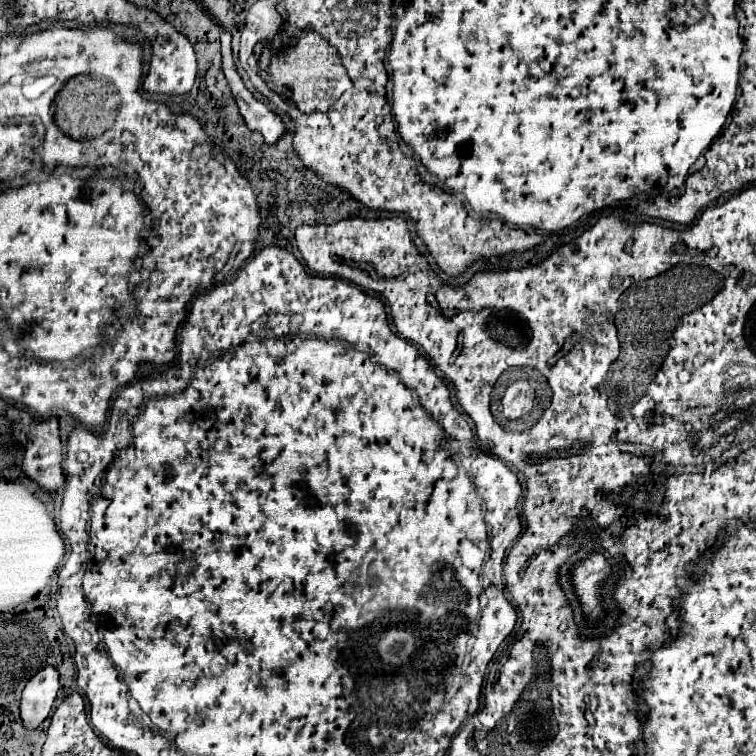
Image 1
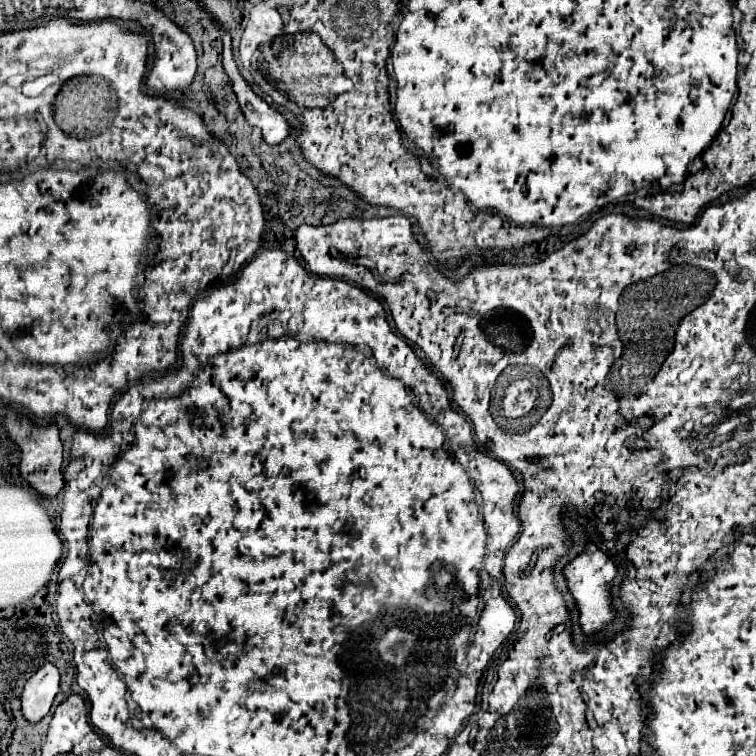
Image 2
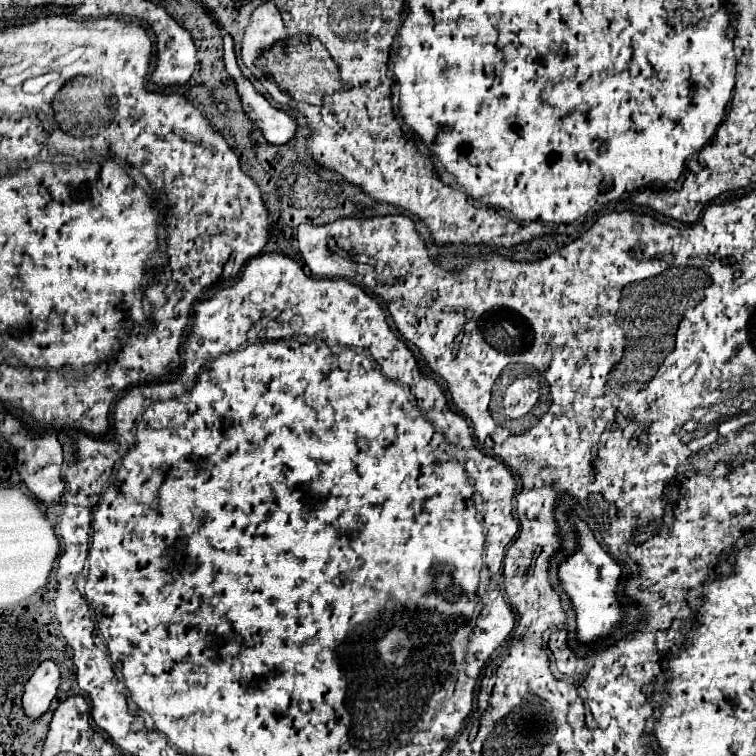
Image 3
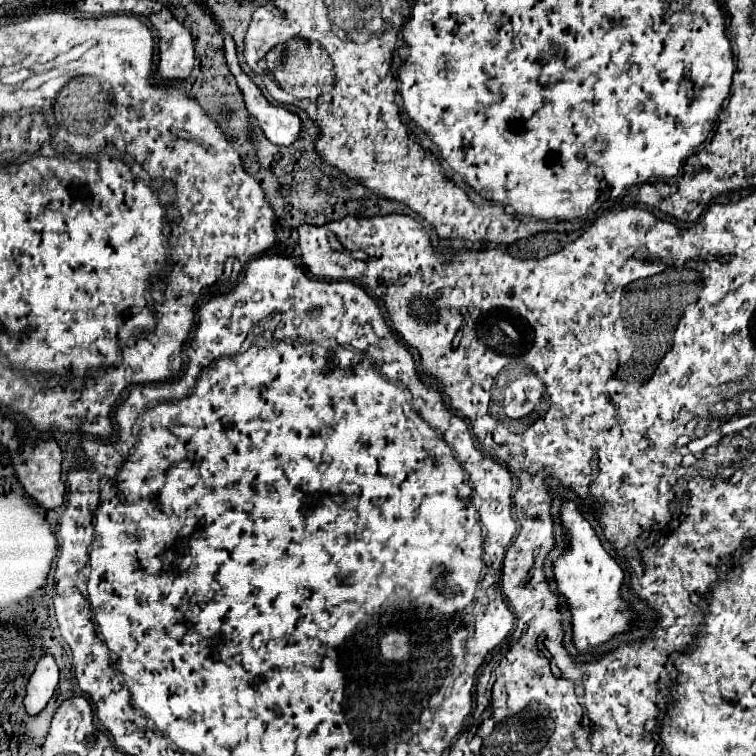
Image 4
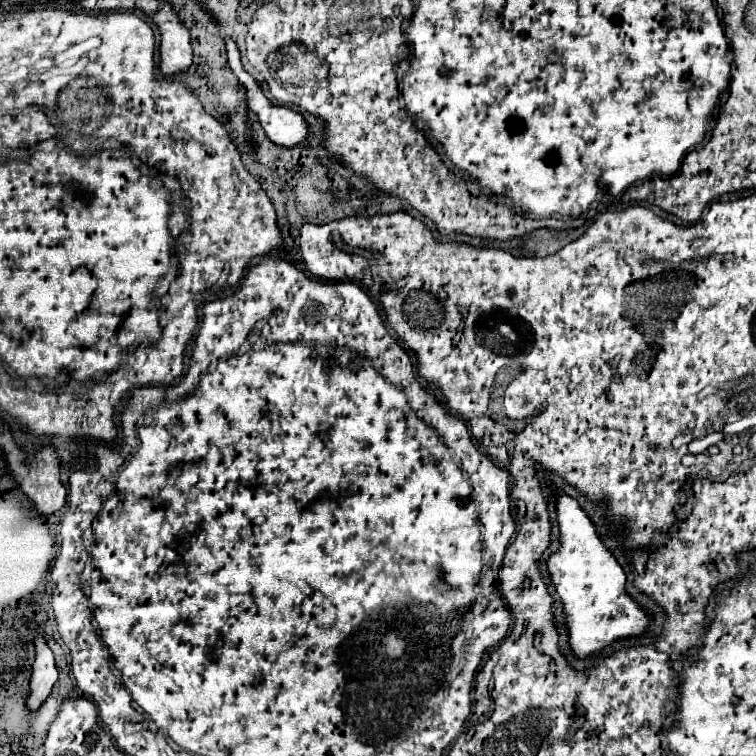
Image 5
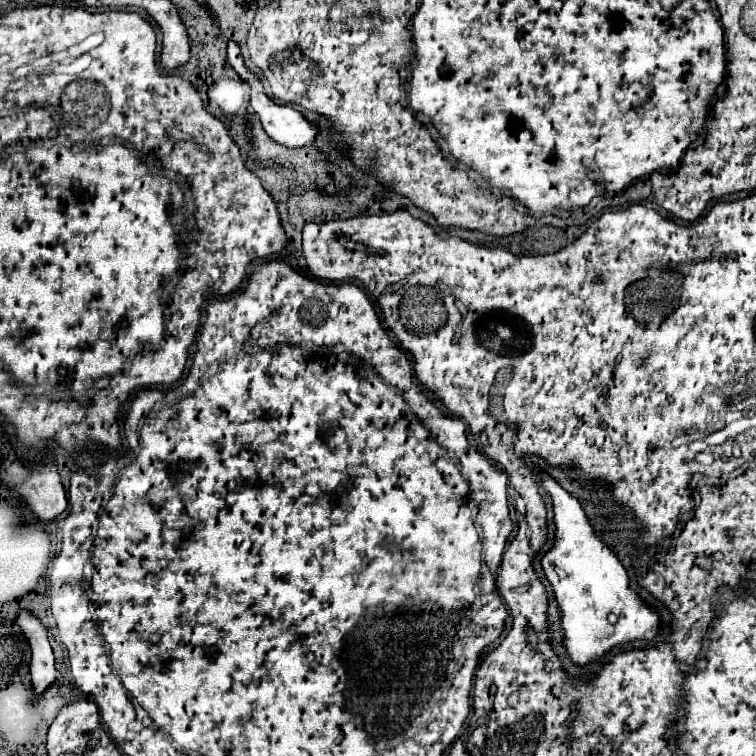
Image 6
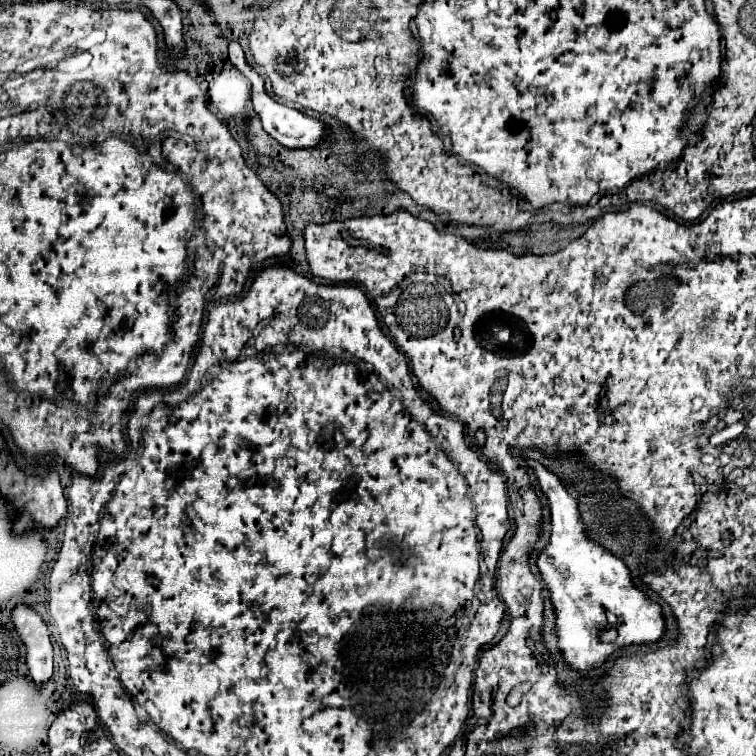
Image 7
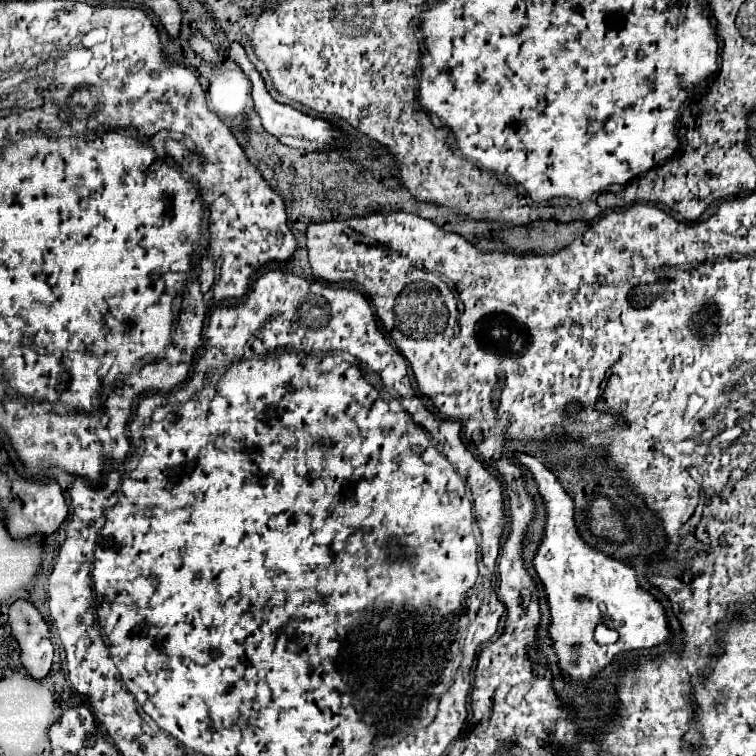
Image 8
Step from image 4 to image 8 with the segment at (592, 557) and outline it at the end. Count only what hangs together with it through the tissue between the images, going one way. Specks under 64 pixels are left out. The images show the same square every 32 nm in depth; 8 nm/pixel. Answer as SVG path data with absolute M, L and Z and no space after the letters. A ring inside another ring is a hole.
M516 454L516 458L532 472L548 512L546 538L536 552L534 568L548 594L548 606L552 614L550 636L554 640L554 650L566 678L572 682L590 682L604 666L614 660L616 654L626 650L654 648L666 642L672 634L662 604L638 586L636 574L630 566L606 556L582 540L574 518L574 500L566 494L560 480L552 476L552 472L540 460L528 454ZM598 622L614 622L614 628L618 630L618 642L610 646L596 644L594 628Z

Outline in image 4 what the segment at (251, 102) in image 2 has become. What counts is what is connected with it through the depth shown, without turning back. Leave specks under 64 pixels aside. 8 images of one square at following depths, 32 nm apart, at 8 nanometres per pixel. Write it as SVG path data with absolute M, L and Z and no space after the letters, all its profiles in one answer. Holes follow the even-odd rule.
M224 36L224 56L226 56L228 70L236 78L238 88L244 96L246 110L250 116L258 120L260 128L264 130L264 136L272 144L278 144L278 146L292 144L300 136L300 130L302 130L300 118L282 106L272 106L264 98L264 94L256 88L256 84L242 72L238 58L236 58L236 44L230 36Z

